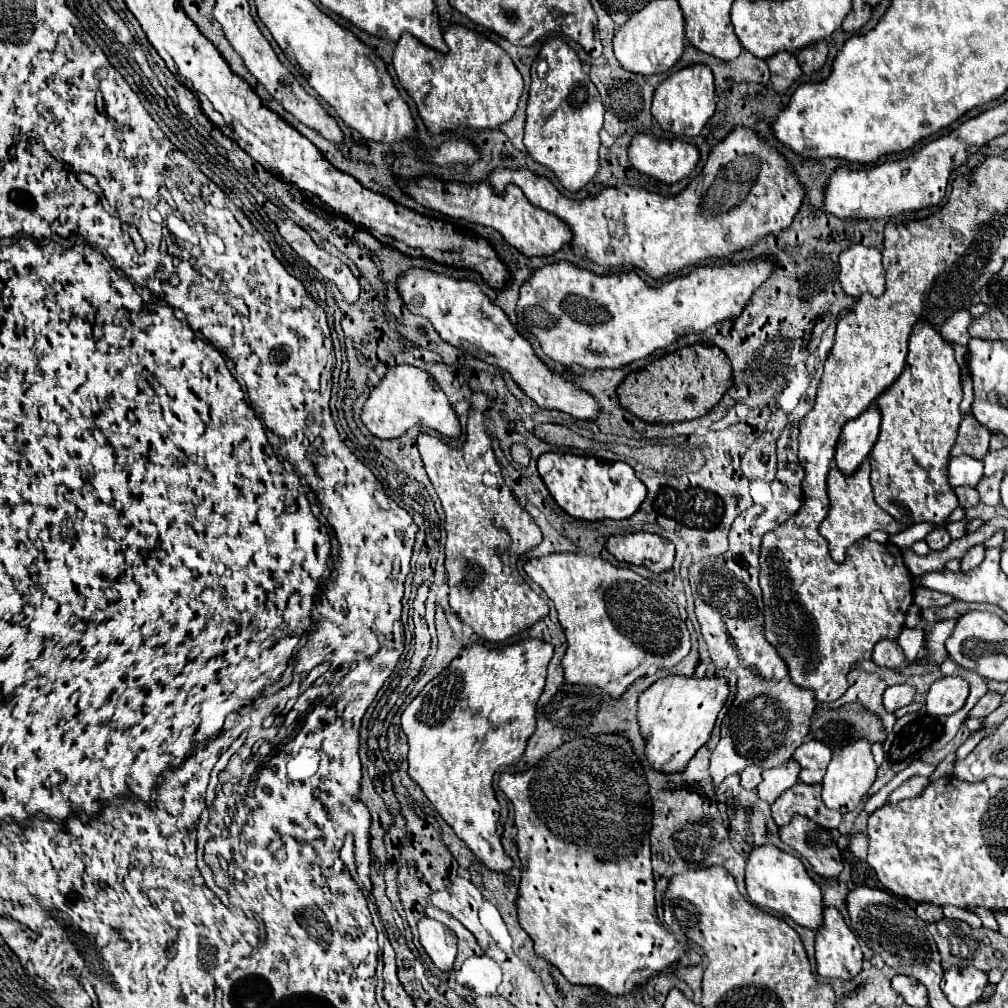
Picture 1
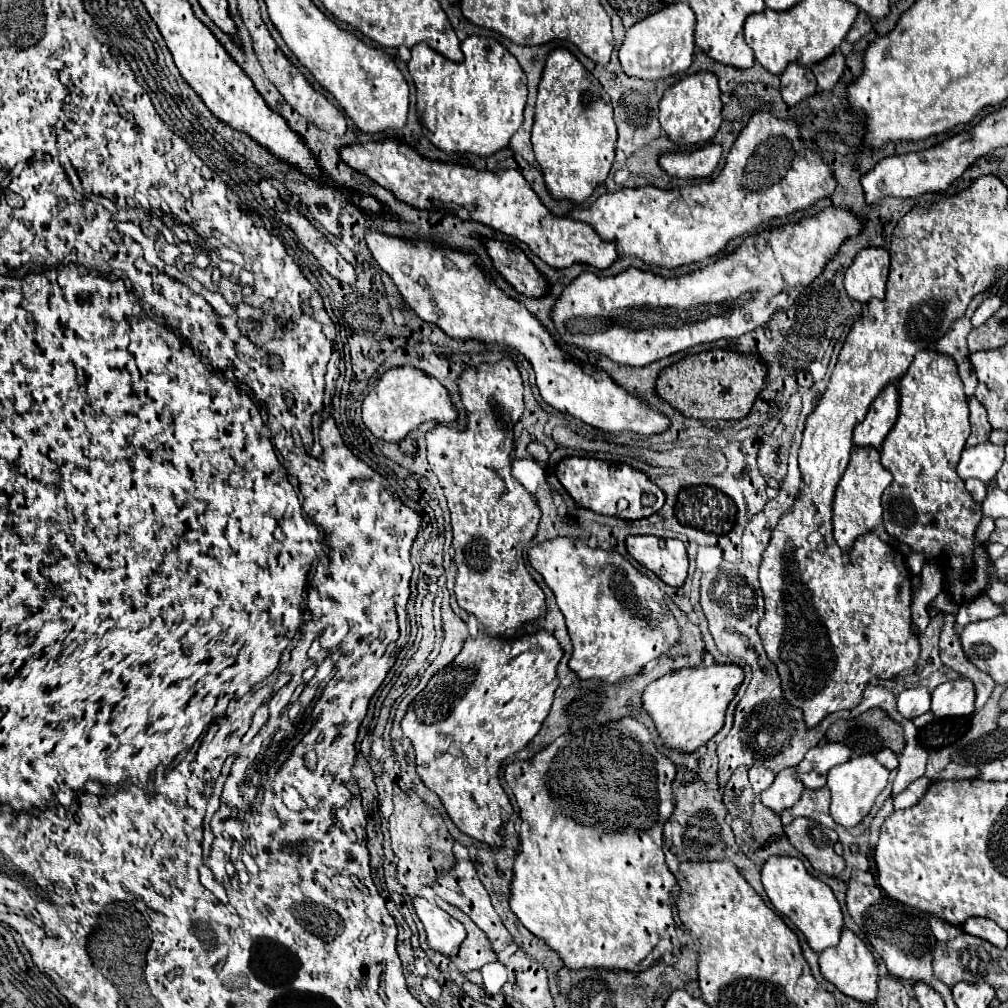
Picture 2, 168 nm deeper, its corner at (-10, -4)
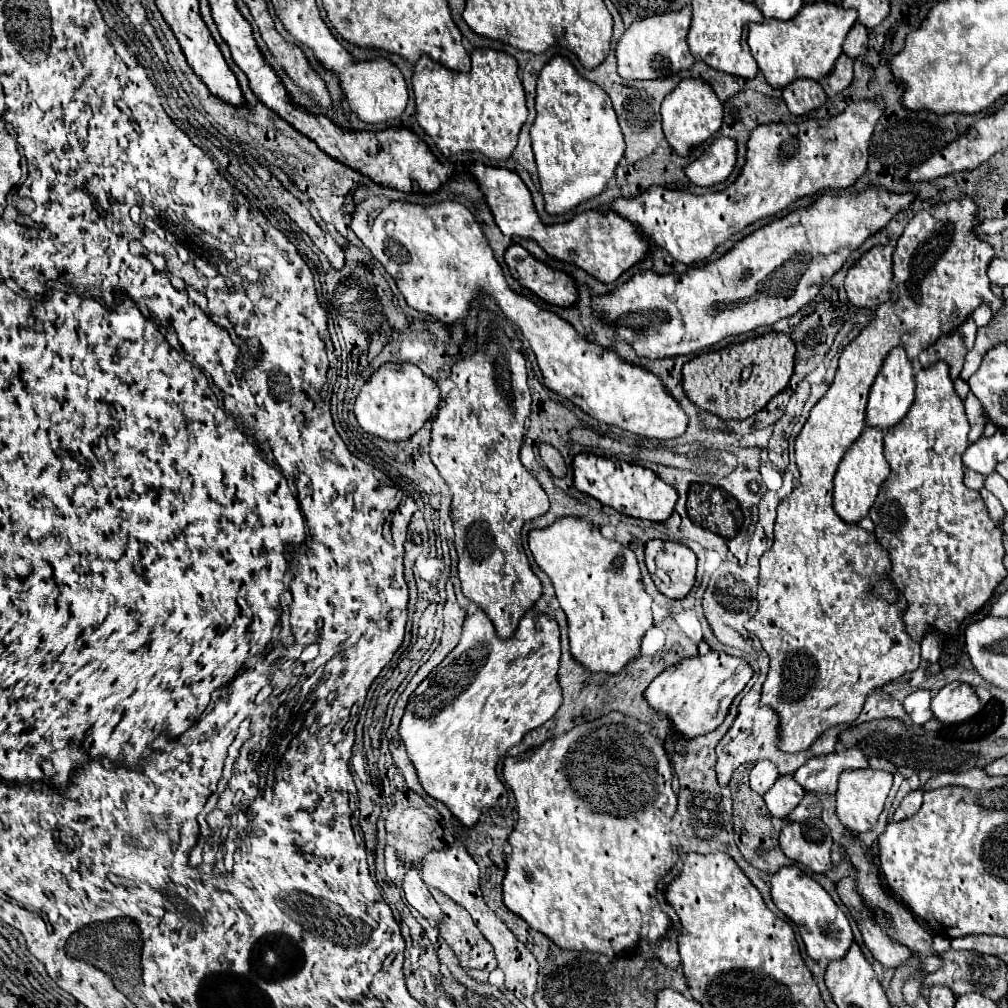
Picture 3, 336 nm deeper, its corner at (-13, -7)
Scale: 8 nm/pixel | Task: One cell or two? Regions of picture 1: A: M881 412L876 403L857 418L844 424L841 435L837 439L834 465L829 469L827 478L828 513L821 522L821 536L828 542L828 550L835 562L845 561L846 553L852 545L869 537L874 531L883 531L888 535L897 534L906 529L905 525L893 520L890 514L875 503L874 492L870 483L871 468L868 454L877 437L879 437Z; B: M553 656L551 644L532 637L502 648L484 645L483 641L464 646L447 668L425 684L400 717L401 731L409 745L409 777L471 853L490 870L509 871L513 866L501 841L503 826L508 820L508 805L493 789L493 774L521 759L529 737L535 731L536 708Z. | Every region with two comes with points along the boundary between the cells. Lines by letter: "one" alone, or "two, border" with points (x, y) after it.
A: two, border (867, 459), (851, 474), (843, 473), (834, 464)
B: one

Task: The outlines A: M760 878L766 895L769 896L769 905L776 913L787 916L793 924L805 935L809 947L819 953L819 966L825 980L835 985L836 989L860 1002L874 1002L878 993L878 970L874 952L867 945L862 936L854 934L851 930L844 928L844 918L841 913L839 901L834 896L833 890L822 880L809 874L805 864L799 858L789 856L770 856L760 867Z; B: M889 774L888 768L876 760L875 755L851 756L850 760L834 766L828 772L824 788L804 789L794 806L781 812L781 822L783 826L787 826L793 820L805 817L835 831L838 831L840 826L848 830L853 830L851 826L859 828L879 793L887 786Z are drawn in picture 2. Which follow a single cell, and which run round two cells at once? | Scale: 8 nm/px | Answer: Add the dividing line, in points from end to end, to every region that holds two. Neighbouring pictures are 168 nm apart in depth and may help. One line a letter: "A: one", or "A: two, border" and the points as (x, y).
A: two, border (843, 926), (838, 942), (826, 947), (819, 953)
B: two, border (827, 785), (827, 789), (830, 792), (830, 816), (840, 825)

